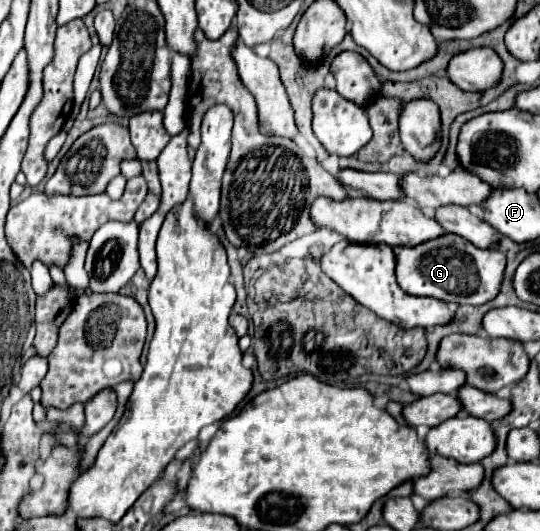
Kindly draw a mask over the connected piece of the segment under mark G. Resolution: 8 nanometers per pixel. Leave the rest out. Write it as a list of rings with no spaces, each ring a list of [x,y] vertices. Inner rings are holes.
[[[444,233],[436,239],[420,243],[418,247],[394,247],[394,255],[398,285],[406,293],[418,297],[434,297],[448,303],[488,303],[496,297],[506,267],[506,257],[502,251],[494,247],[474,247],[470,241],[454,233]]]

